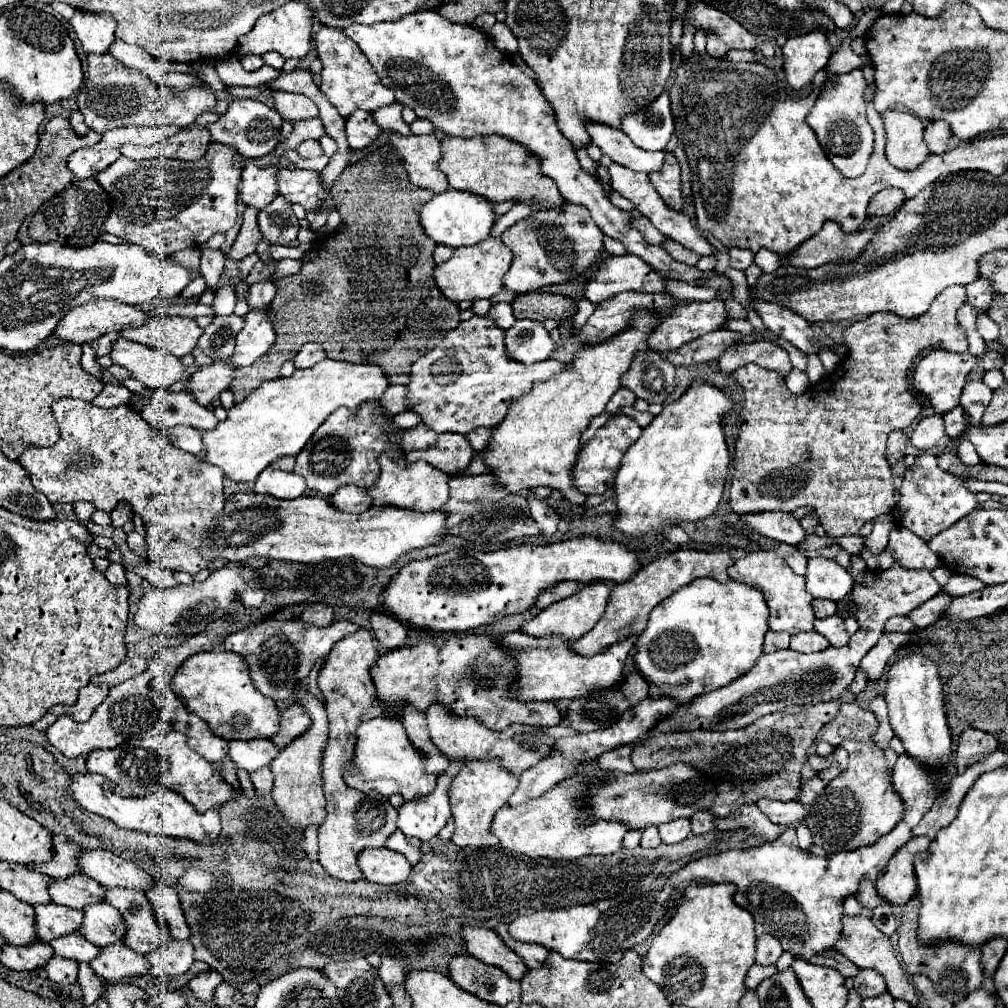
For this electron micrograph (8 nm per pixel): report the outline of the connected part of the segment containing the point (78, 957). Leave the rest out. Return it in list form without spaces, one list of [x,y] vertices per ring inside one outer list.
[[[70,933],[66,937],[56,937],[54,941],[50,941],[50,947],[54,949],[54,955],[74,959],[78,963],[80,961],[92,961],[100,953],[100,947],[86,941],[80,933]]]

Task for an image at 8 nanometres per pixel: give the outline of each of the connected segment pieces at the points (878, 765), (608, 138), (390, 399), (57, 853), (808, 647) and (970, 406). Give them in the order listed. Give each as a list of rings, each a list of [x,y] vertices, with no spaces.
[[[844,741],[840,747],[850,753],[848,769],[826,787],[826,793],[816,797],[804,821],[812,831],[814,843],[828,853],[852,851],[874,843],[878,837],[890,833],[904,813],[904,801],[892,787],[892,773],[886,767],[884,751],[872,741]]]
[[[588,123],[588,133],[592,137],[592,143],[602,149],[604,155],[608,155],[614,163],[624,165],[634,171],[644,171],[644,173],[654,173],[660,171],[664,165],[664,151],[658,153],[646,153],[644,149],[638,149],[626,133],[612,129],[608,125],[600,123]]]
[[[390,385],[386,393],[382,395],[382,405],[386,407],[386,413],[398,415],[402,411],[408,411],[410,405],[406,401],[406,387],[404,385]]]
[[[52,835],[52,841],[54,841],[54,857],[50,861],[46,861],[46,865],[26,865],[26,867],[38,869],[40,873],[46,873],[54,879],[64,879],[68,875],[78,873],[76,855],[78,855],[80,847],[62,835]]]
[[[800,631],[790,639],[790,649],[798,653],[816,653],[826,647],[830,647],[830,643],[816,631]]]
[[[978,379],[978,381],[968,381],[964,385],[960,405],[970,413],[972,423],[978,425],[980,423],[978,419],[982,417],[982,413],[984,413],[986,405],[990,403],[990,399],[992,399],[992,389],[982,379]]]

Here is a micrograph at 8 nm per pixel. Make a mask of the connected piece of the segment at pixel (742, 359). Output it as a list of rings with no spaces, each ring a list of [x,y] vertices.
[[[756,339],[752,343],[738,343],[734,347],[730,347],[718,361],[714,361],[714,365],[724,371],[724,373],[732,373],[738,367],[744,367],[748,363],[756,363],[764,369],[772,369],[782,373],[788,373],[792,363],[788,359],[788,353],[764,339]]]

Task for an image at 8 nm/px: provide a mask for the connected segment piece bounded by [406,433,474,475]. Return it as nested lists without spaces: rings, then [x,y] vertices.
[[[458,433],[438,435],[436,447],[426,449],[418,455],[406,453],[406,461],[420,461],[422,459],[448,475],[462,471],[470,463],[472,457],[474,457],[474,449],[470,449],[470,443],[466,441],[466,437],[458,435]]]

